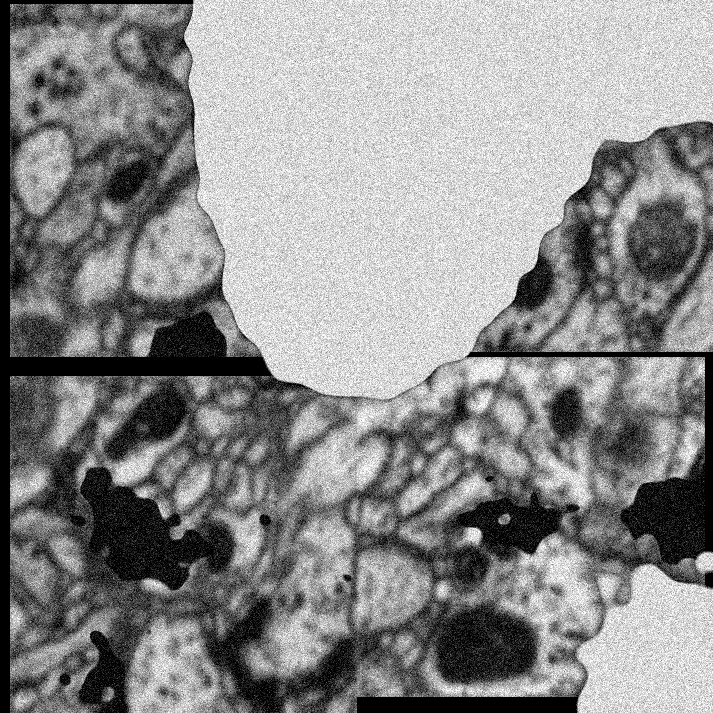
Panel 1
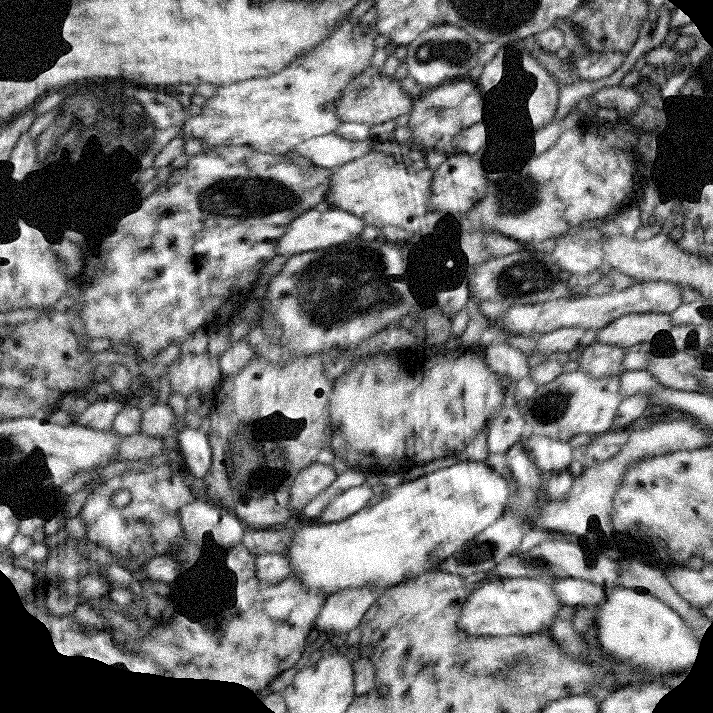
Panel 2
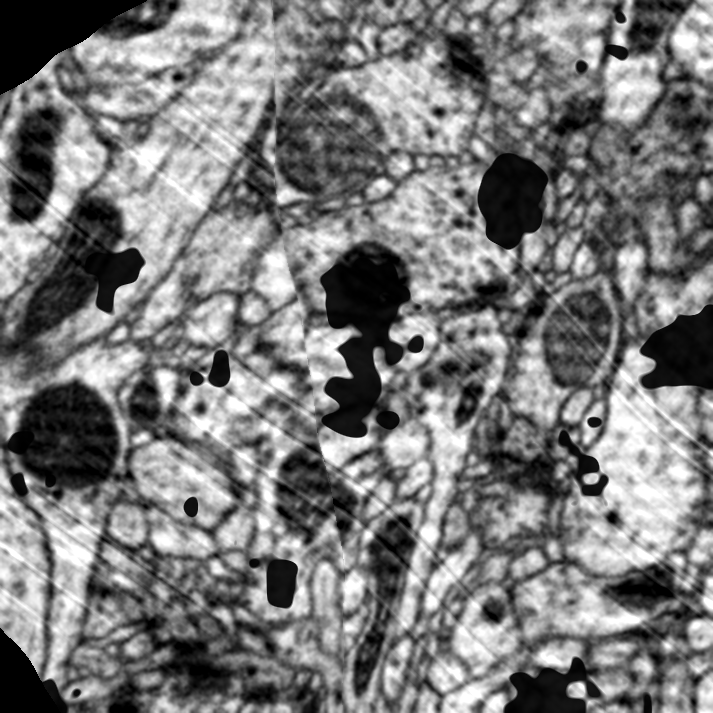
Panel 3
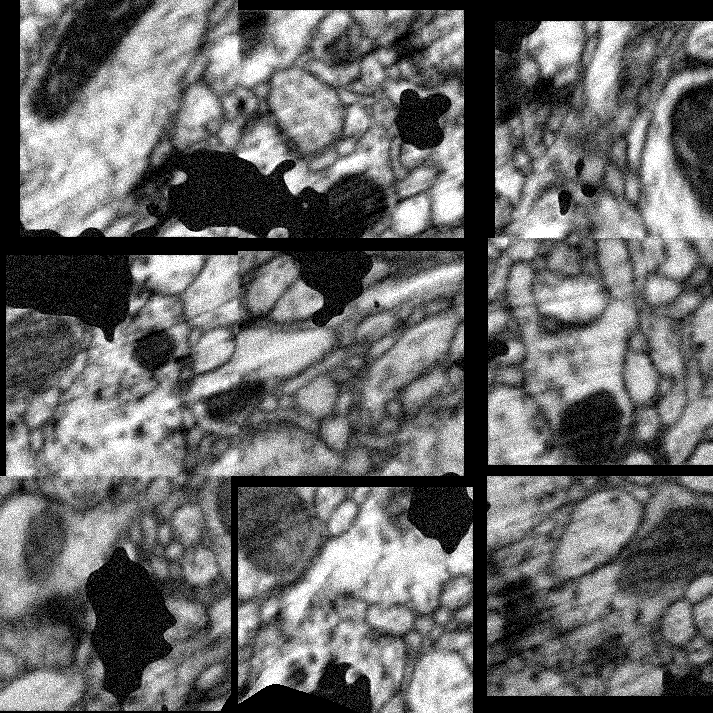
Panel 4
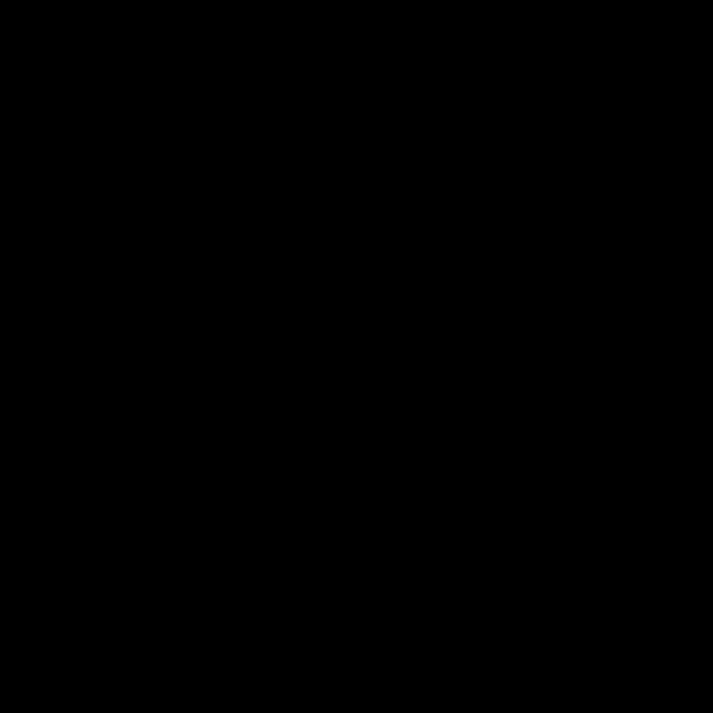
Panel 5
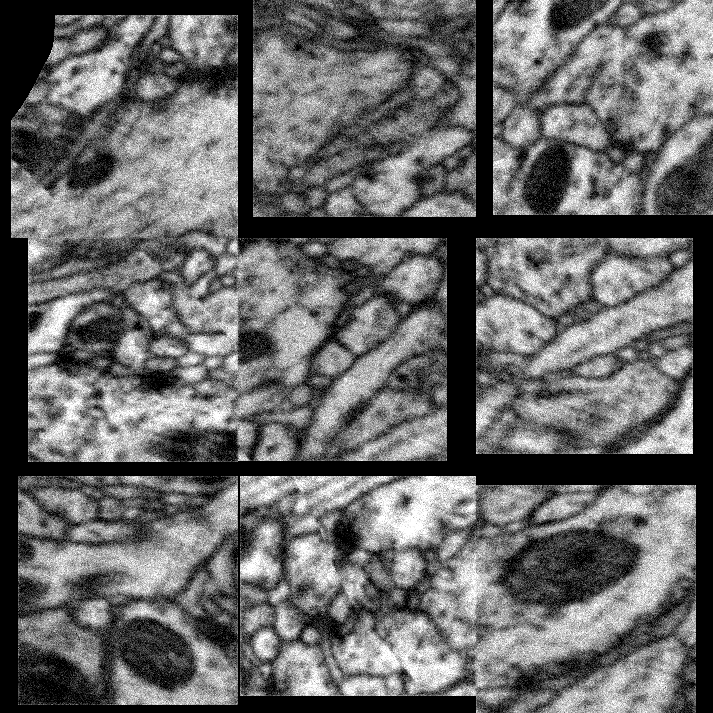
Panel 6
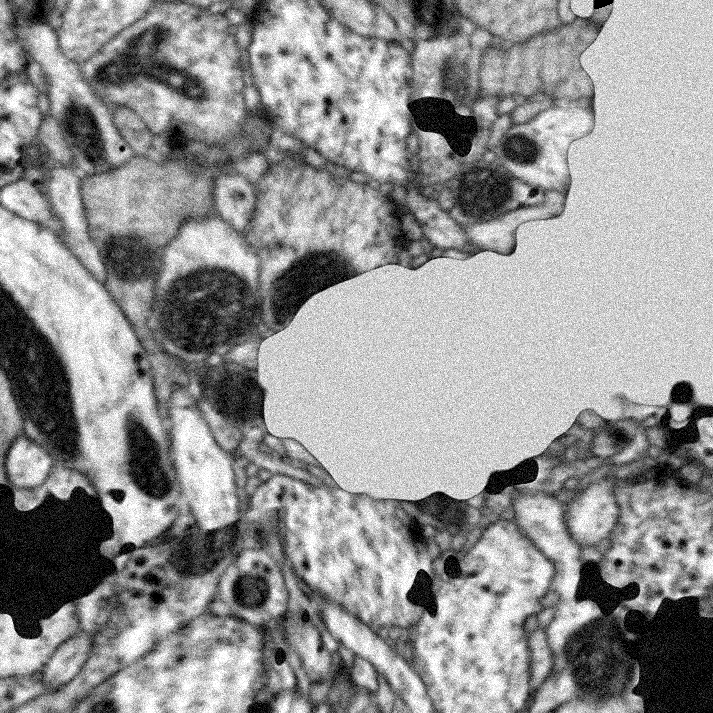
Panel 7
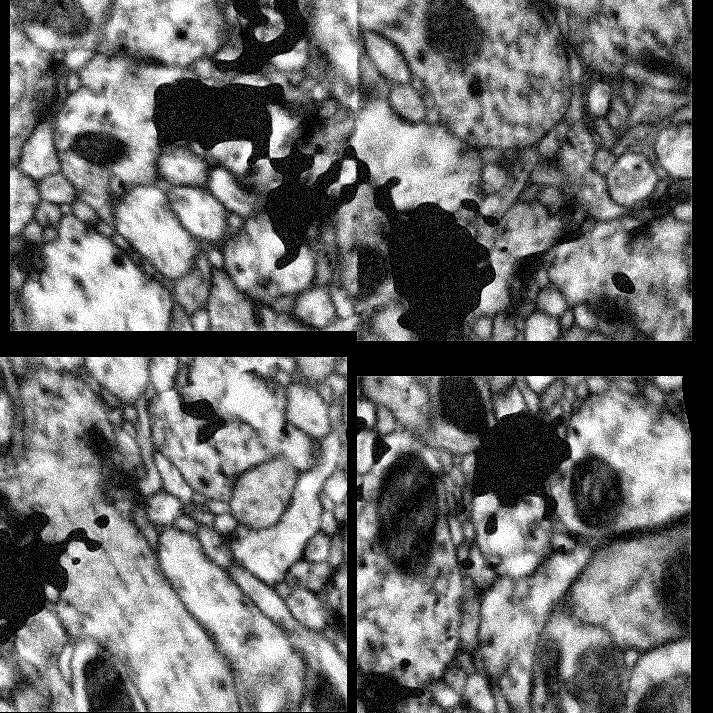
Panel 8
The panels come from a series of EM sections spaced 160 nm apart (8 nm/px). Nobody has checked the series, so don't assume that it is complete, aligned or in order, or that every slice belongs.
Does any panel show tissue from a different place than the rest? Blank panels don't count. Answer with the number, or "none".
7

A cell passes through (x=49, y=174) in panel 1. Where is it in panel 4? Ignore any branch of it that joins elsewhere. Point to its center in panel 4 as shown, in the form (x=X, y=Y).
(x=606, y=517)

